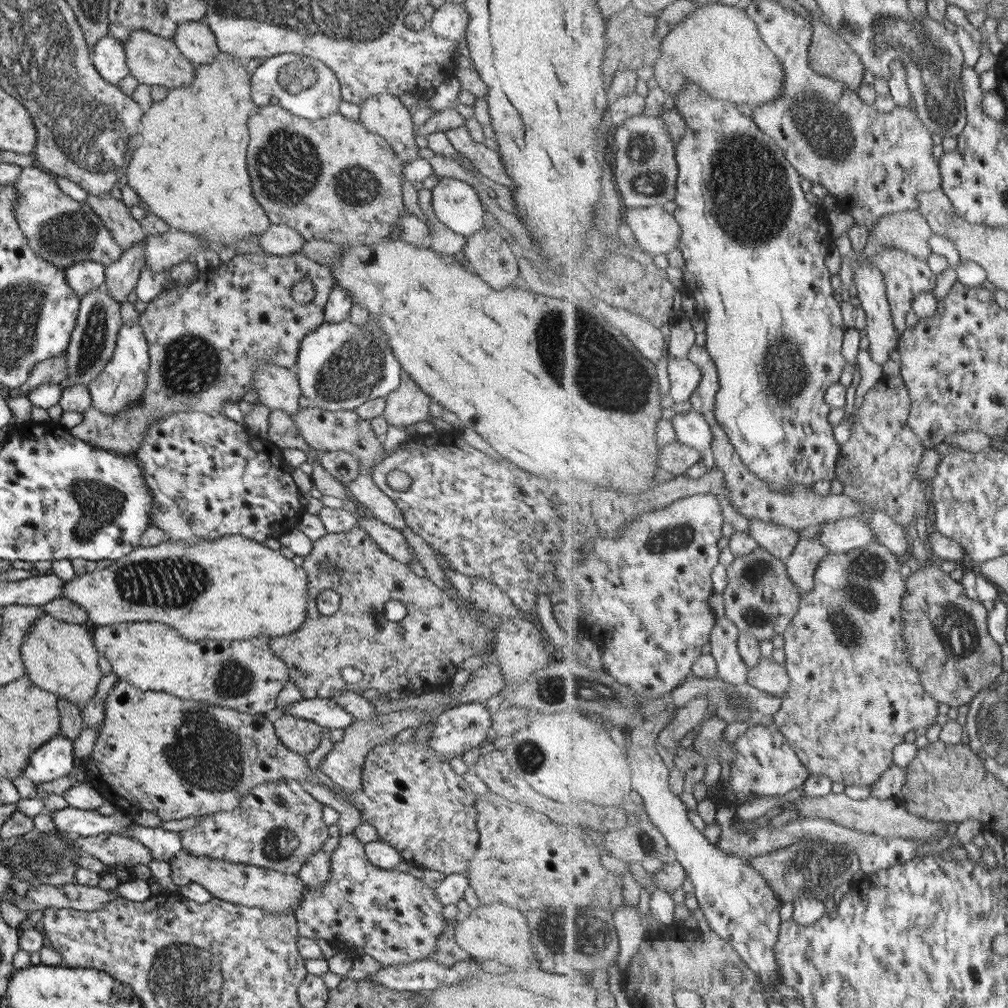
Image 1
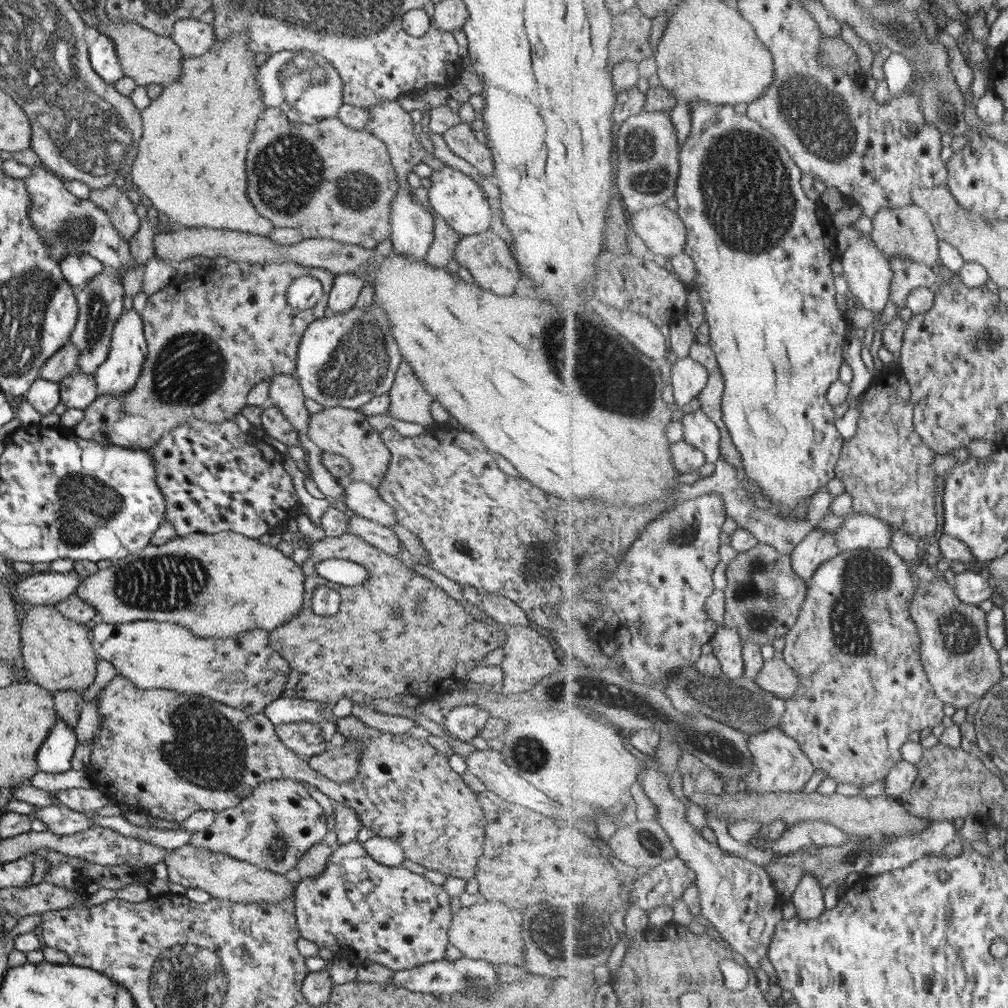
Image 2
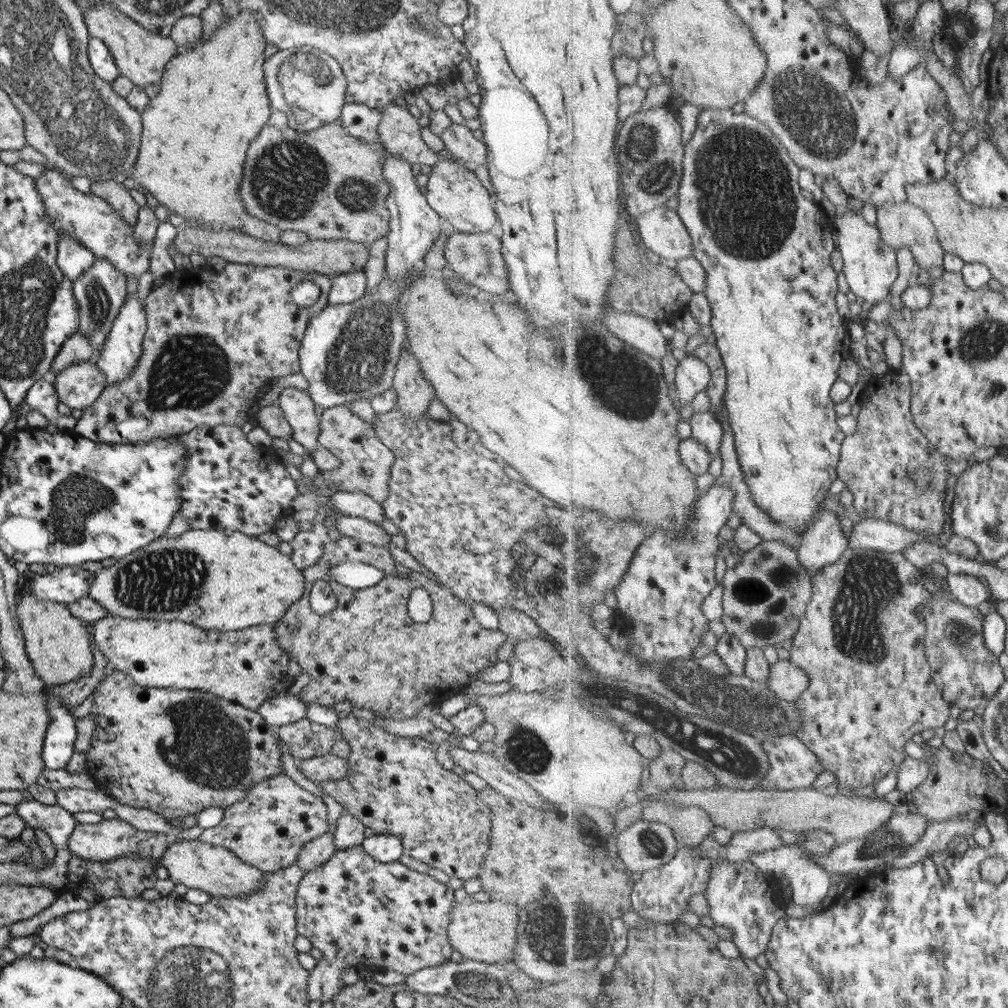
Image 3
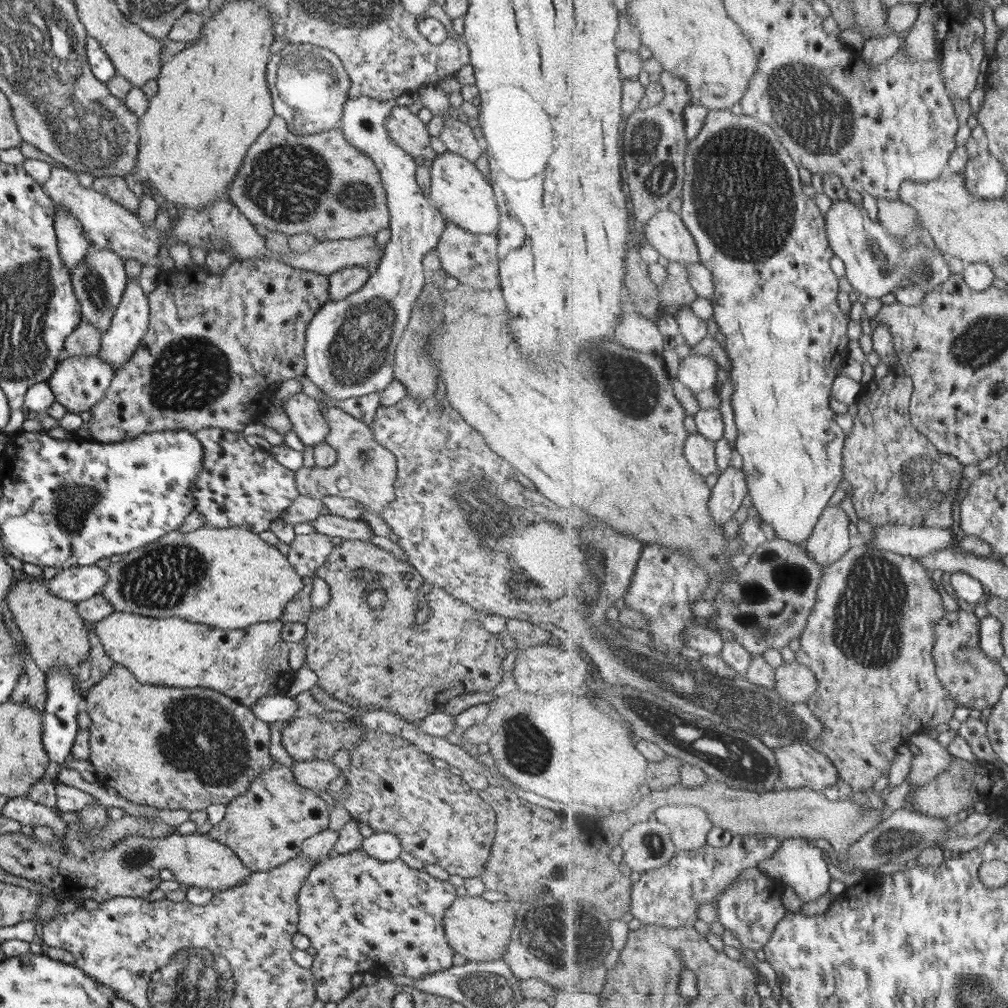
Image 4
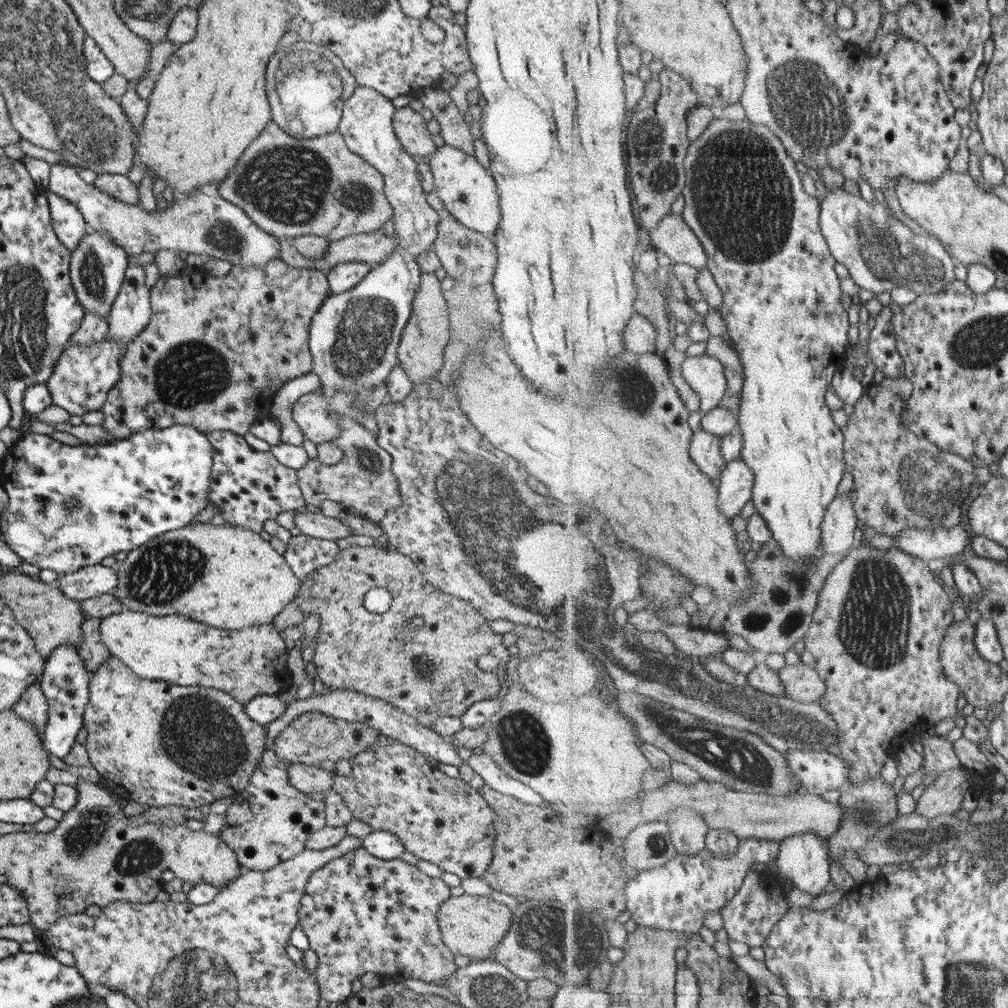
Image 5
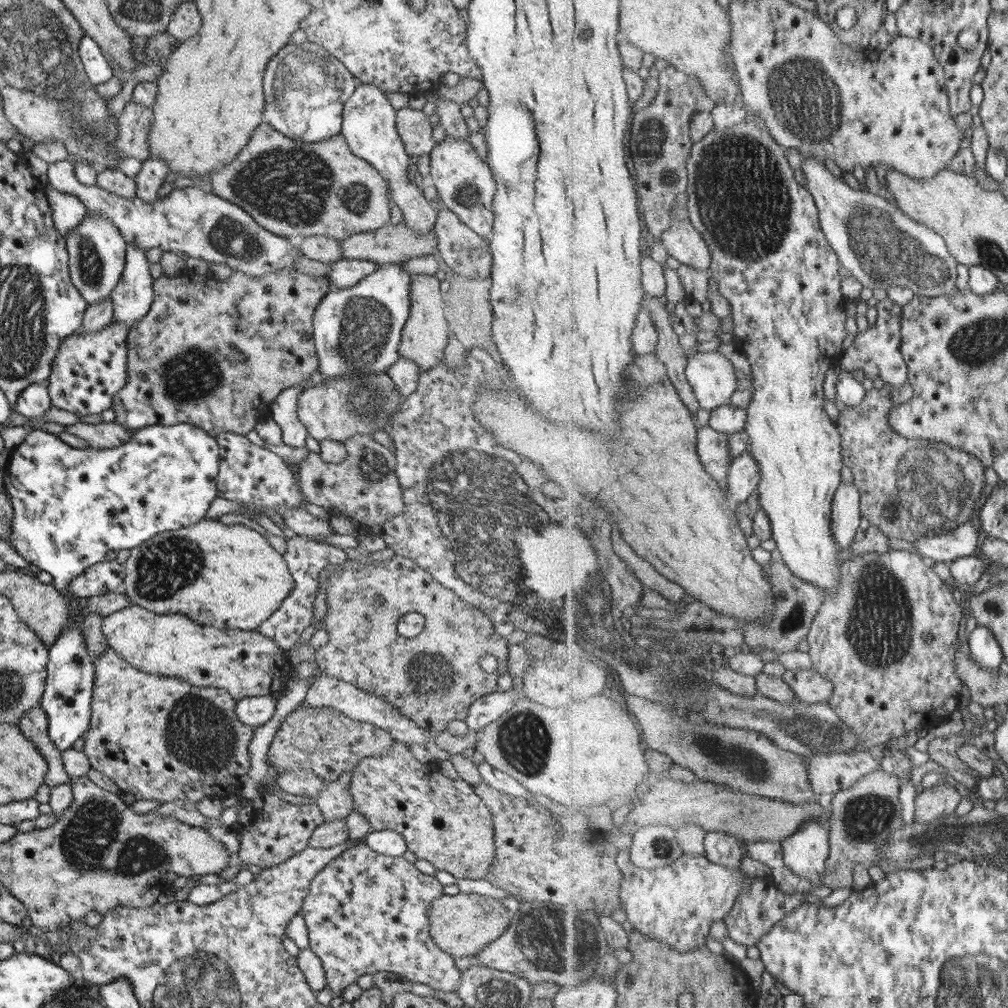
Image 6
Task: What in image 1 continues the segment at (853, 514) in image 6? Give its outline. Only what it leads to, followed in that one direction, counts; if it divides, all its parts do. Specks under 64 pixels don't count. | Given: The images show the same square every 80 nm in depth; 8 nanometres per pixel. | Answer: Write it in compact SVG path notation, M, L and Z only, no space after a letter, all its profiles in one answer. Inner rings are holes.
M817 537L800 540L793 554L785 560L789 576L805 596L815 588L815 573L821 561L830 553L829 547Z

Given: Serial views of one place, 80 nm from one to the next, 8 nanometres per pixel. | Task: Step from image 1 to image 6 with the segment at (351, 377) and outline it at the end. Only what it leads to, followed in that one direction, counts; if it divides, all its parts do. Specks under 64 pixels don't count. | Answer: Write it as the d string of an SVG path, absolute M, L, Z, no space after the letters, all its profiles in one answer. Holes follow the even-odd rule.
M357 83L351 96L342 106L340 135L355 156L376 168L381 178L388 182L389 196L395 201L403 216L401 223L405 223L414 233L420 235L433 230L436 212L429 205L429 201L425 200L422 190L407 180L409 156L404 151L395 128L395 113L384 92L377 86ZM403 263L380 264L352 287L331 289L317 303L311 339L318 358L317 372L323 378L351 376L357 371L381 373L397 360L401 329L410 311L411 274L404 271Z

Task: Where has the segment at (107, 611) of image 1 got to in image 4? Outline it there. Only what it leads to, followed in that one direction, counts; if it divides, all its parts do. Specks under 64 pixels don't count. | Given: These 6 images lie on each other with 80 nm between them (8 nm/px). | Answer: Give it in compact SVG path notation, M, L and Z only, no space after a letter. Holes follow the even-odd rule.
M202 525L189 532L173 530L122 555L121 560L104 571L106 583L100 595L115 611L156 619L179 617L219 630L237 630L255 623L279 620L286 604L304 585L302 577L293 570L284 554L259 539L258 534L237 527L221 529Z

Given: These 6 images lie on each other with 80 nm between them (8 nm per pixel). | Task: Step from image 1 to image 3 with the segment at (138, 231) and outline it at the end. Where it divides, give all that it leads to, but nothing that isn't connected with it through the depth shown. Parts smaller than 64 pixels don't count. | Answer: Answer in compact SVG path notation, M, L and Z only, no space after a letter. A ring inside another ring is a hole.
M114 179L93 182L90 184L90 193L102 198L128 225L136 223L138 206L135 200L121 184L114 182Z

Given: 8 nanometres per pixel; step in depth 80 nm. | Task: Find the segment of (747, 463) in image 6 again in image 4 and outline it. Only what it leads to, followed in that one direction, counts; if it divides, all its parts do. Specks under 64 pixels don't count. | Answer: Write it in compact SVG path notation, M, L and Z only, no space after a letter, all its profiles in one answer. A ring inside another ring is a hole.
M728 466L718 477L712 488L709 503L711 516L717 526L722 526L737 514L737 510L744 506L749 499L749 482L744 469Z

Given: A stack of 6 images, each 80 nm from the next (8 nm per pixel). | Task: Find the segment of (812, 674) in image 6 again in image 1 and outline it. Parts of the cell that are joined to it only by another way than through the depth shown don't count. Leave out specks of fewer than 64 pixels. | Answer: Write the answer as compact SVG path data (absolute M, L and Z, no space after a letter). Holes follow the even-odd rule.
M761 657L759 665L748 669L748 683L759 690L783 697L792 686L792 678L784 664L775 662L772 657Z

